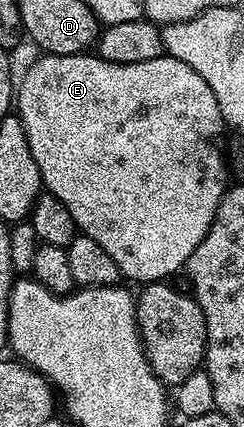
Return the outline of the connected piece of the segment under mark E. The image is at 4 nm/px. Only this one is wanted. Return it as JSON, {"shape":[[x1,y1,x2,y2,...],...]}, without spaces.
{"shape":[[43,53,23,74,16,86,16,113,24,124,24,132,28,136,28,148,32,148,32,160,36,160,36,168,40,168,42,185,68,212,72,212,72,220,78,225,81,233,87,234,120,268,123,279,145,284,173,279,177,270,181,271,186,261,196,252,200,240,208,232,212,220,216,216,216,208,222,195,228,189,228,166,224,161,224,123,220,104,216,104,216,96,212,88,200,76,200,72,192,72,188,64,169,56,156,60,144,60,140,64,112,64,99,58,97,53,84,54,48,54]]}

